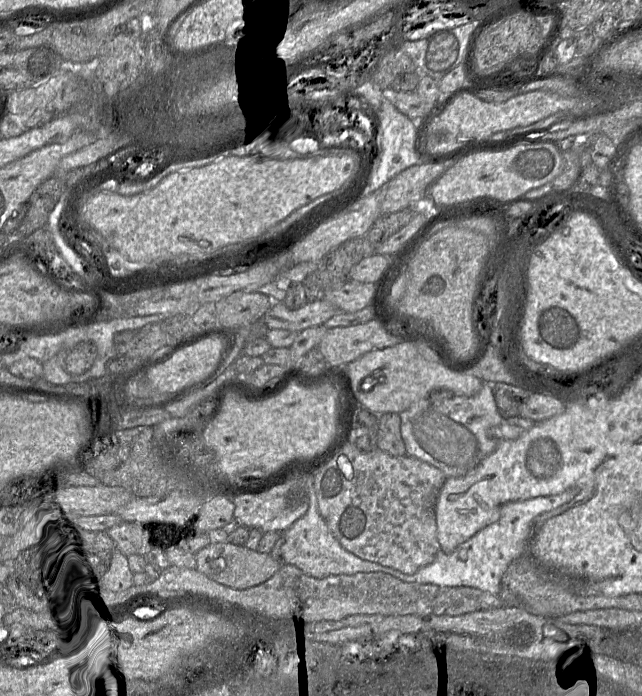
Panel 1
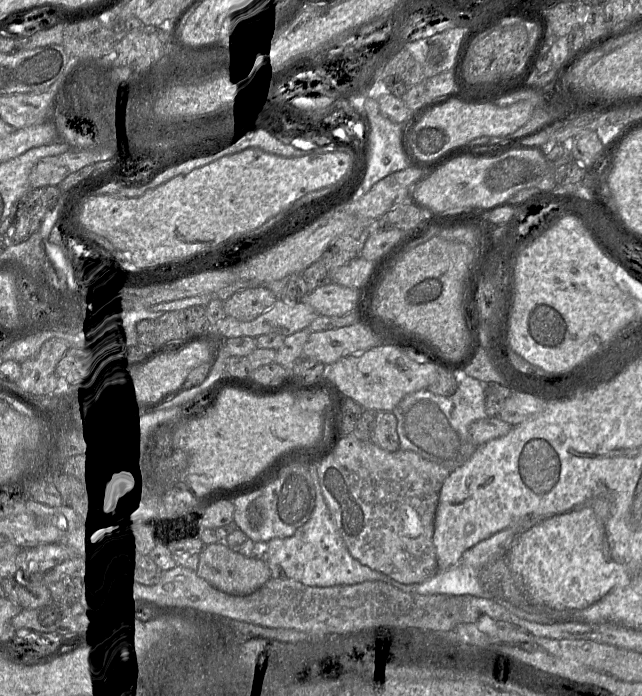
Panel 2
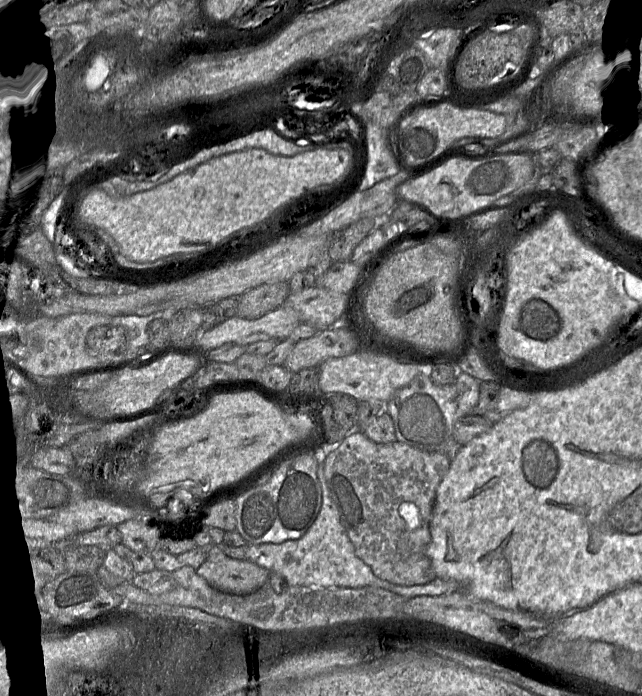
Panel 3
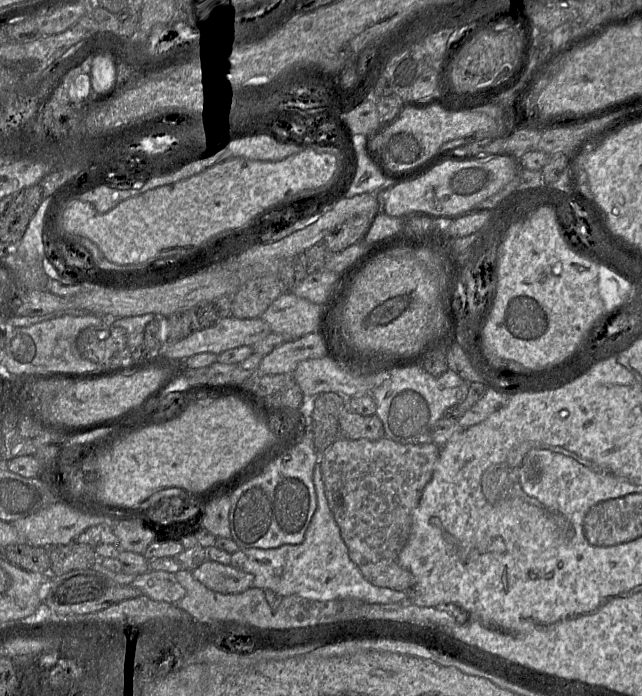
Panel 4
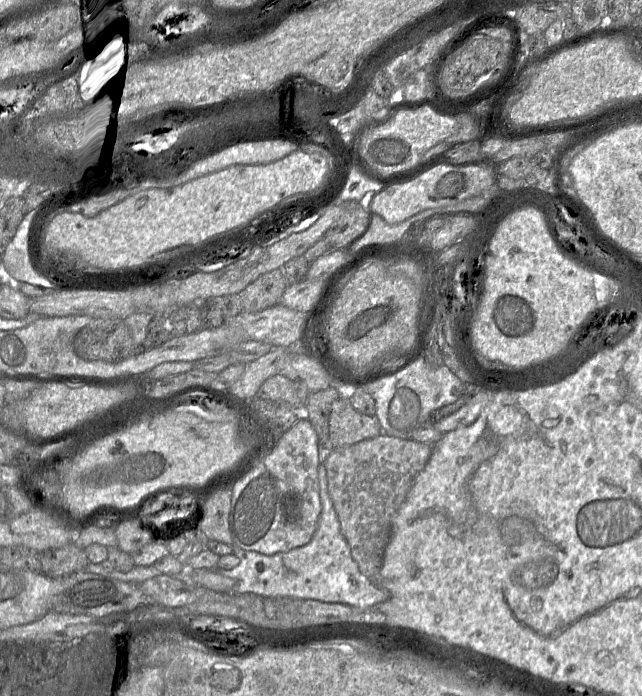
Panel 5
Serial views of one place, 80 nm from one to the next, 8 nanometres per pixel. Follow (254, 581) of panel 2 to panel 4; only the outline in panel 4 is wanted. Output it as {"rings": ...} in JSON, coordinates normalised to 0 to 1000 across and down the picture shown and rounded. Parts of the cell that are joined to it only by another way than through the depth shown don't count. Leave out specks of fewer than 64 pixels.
{"rings":[[[319,806],[298,822],[324,846],[347,853],[375,852],[393,843],[396,833],[389,823],[335,806]]]}

